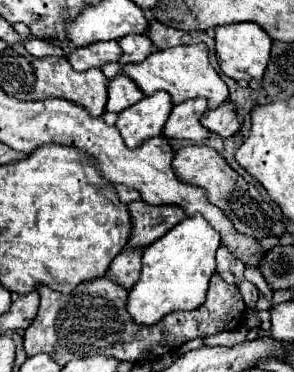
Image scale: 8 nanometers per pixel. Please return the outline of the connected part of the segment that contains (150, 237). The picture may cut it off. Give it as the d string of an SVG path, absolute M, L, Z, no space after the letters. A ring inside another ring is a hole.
M135 200L135 202L127 204L127 208L129 208L131 220L133 220L133 232L131 232L131 240L129 240L129 246L133 246L133 248L149 246L151 242L155 242L157 238L167 234L167 230L171 230L175 224L179 224L179 220L183 220L187 216L185 210L175 204L153 206L143 200Z

